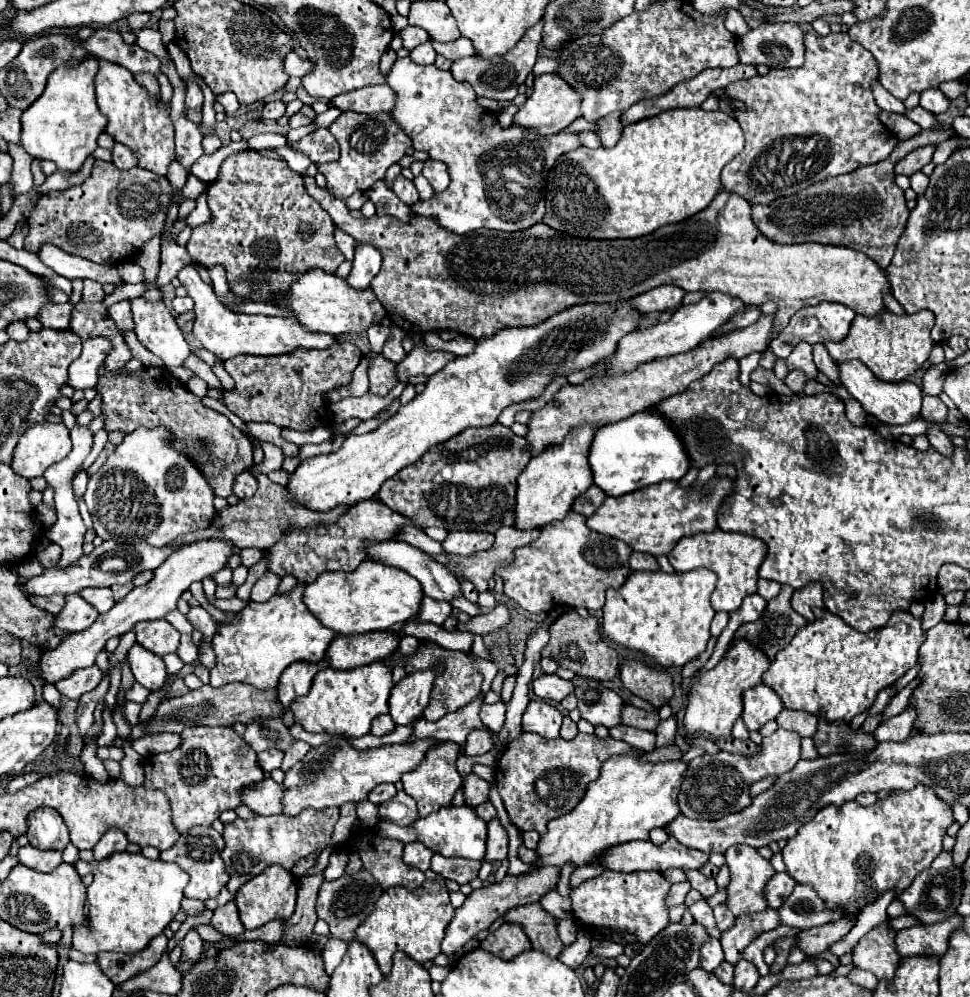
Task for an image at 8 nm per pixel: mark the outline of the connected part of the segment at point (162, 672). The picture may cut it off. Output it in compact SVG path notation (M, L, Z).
M134 643L130 647L128 663L130 663L130 669L132 669L136 681L140 685L144 685L148 691L158 691L168 677L162 657L144 649L140 643Z

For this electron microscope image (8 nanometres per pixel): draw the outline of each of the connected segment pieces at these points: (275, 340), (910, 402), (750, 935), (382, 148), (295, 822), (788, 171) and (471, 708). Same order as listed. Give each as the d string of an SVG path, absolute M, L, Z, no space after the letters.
M186 265L178 271L178 279L182 287L188 291L188 295L194 299L194 327L192 335L198 339L198 343L220 357L222 361L240 357L240 355L254 355L254 357L268 357L268 355L282 355L292 353L294 349L324 349L334 343L334 335L326 333L314 333L304 329L294 319L282 319L282 317L266 317L266 315L242 315L230 311L226 305L218 303L214 291L210 285L206 285L194 265Z
M858 361L838 363L838 367L840 367L840 375L842 375L842 385L850 391L850 395L854 399L860 401L862 409L866 413L874 415L878 421L882 421L886 425L904 425L904 423L912 423L920 415L922 391L912 381L900 381L900 383L880 381L874 377L874 373L866 365L862 365Z
M764 909L760 913L744 913L736 919L736 923L722 933L722 949L724 949L724 959L728 963L738 963L742 959L742 949L756 939L762 931L770 931L780 925L780 919L776 919L774 909Z
M346 111L330 125L330 131L342 147L342 161L336 163L336 173L324 173L324 177L328 179L326 189L340 201L346 201L356 191L368 191L376 181L384 179L388 167L398 163L412 145L408 135L404 135L404 131L392 123L388 113L360 115Z
M306 807L298 815L268 815L268 817L254 817L254 819L236 819L232 823L224 825L224 841L226 847L222 851L222 859L226 865L226 873L230 875L228 891L236 893L246 881L262 873L268 865L282 865L284 869L292 869L294 863L300 857L306 857L314 853L316 849L324 849L330 843L332 829L338 821L338 807L328 807L324 811L316 811L312 807Z
M806 33L806 61L802 67L798 69L770 69L768 75L764 77L756 77L756 79L748 79L744 83L734 83L732 87L726 89L726 93L730 97L736 97L740 101L744 101L748 105L748 111L740 113L736 111L736 119L744 131L744 137L746 137L746 145L742 149L740 155L736 155L722 171L722 187L728 189L728 191L734 191L738 195L742 195L750 205L752 203L770 203L772 199L778 199L778 197L784 197L784 195L794 195L794 193L800 193L802 189L806 189L808 185L812 183L818 183L818 181L824 181L828 177L836 177L836 175L842 175L842 173L850 173L858 167L864 167L864 165L872 165L872 163L878 163L878 161L884 161L890 157L890 153L896 149L898 145L898 139L888 131L888 127L880 121L880 107L872 95L872 83L878 79L878 63L874 59L874 55L860 47L858 43L854 43L848 33L830 33L828 37L816 37L812 33Z
M478 695L474 701L470 701L460 711L446 713L438 721L428 721L428 719L416 721L412 739L420 739L424 735L436 735L436 739L454 741L458 745L464 745L464 739L468 737L468 733L476 729L488 729L480 719L482 703L484 703L484 695Z

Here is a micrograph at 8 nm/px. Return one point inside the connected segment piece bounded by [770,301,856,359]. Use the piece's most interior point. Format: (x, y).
(827, 321)

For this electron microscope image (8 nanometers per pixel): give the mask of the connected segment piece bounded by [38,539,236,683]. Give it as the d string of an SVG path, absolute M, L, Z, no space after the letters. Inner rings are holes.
M208 539L208 541L198 541L192 545L182 547L180 551L176 551L176 555L170 555L156 571L154 571L154 579L142 587L134 587L122 601L118 601L108 613L102 613L88 629L70 635L64 643L58 645L58 649L48 651L42 655L42 661L38 665L38 675L44 681L56 683L64 677L68 677L72 671L82 669L82 667L90 667L94 665L94 659L98 655L98 651L106 645L106 641L110 637L116 635L124 635L126 631L130 631L134 627L134 623L138 621L148 621L148 619L160 619L164 617L168 611L176 609L176 601L180 599L180 595L194 583L194 581L202 581L208 575L214 575L216 571L220 571L222 567L226 567L228 557L234 553L234 543L228 539Z

